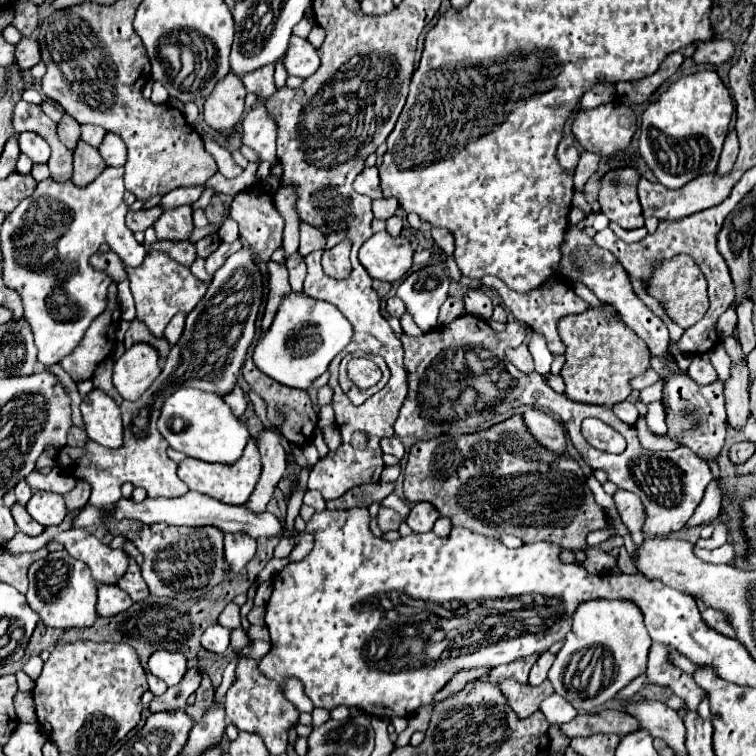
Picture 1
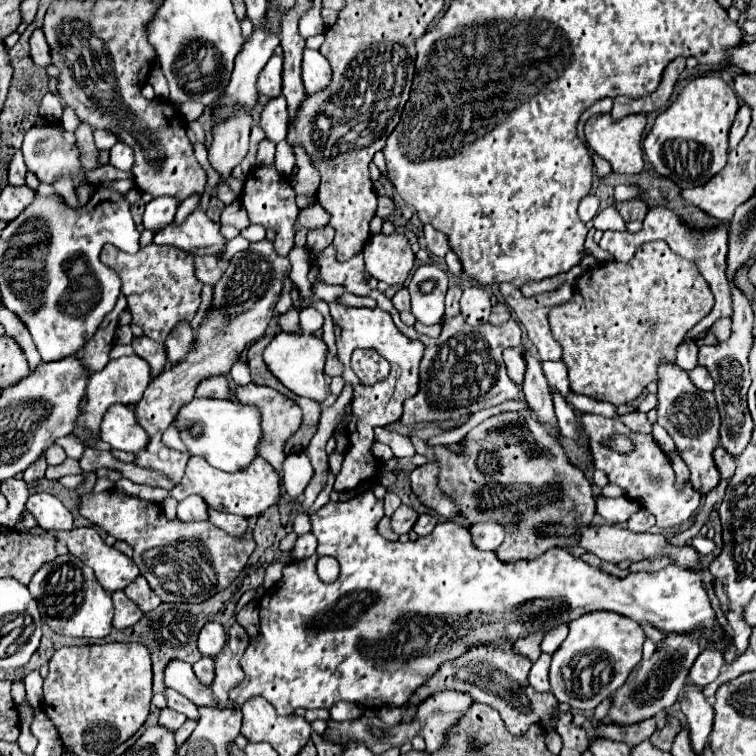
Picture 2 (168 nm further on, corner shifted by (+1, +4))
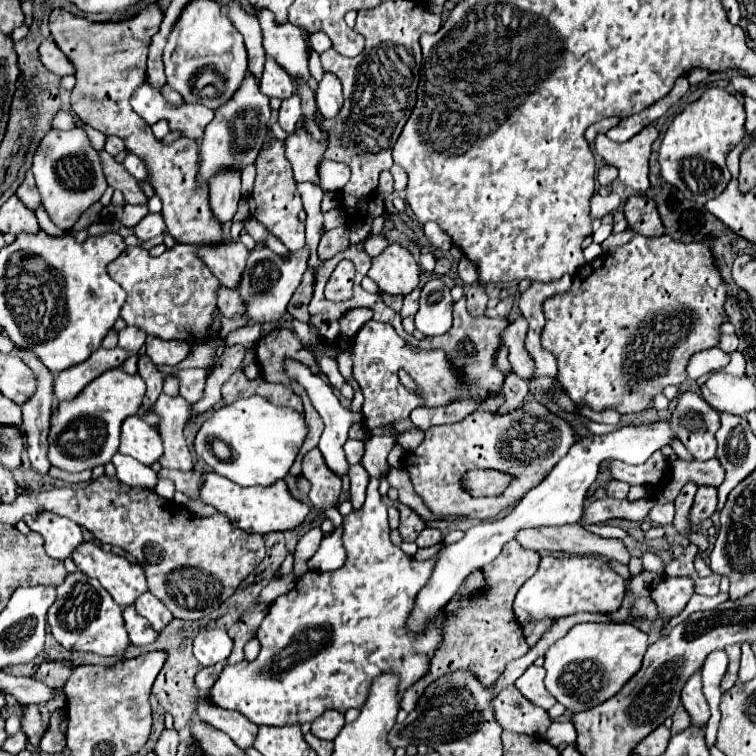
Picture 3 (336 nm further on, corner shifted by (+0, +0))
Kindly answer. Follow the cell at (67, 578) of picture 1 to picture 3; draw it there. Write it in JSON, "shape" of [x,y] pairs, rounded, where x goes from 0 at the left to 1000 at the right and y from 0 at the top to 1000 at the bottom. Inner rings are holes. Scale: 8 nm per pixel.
{"shape":[[[106,754],[87,759],[85,770],[74,775],[74,794],[63,804],[63,825],[74,849],[90,860],[156,868],[172,852],[161,820],[161,804],[148,794],[148,788],[143,788],[130,767],[108,759]]]}

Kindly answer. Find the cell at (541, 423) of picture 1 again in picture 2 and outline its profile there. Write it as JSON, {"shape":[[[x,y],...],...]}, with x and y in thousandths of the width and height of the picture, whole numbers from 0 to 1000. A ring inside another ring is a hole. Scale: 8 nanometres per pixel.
{"shape":[[[694,460],[692,463],[692,474],[694,474],[694,503],[692,503],[692,521],[694,529],[700,532],[702,545],[710,548],[713,558],[724,566],[737,563],[734,556],[734,542],[731,542],[731,526],[729,526],[729,516],[724,508],[724,500],[716,489],[716,479]]]}

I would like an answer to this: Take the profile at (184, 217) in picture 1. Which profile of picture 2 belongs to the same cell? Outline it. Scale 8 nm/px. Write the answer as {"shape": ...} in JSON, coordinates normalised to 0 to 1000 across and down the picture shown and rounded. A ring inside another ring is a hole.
{"shape":[[[258,275],[239,299],[224,296],[224,302],[210,304],[202,320],[234,325],[261,339],[292,339],[300,325],[300,317],[290,307],[290,296],[279,294],[266,275]]]}

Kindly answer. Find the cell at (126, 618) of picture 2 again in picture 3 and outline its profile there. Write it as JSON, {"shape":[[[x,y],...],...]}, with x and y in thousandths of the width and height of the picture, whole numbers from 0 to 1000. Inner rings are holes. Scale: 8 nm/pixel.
{"shape":[[[175,802],[164,804],[161,815],[164,815],[164,828],[175,852],[198,852],[206,847],[209,836],[196,825],[196,820],[183,815],[183,810]]]}

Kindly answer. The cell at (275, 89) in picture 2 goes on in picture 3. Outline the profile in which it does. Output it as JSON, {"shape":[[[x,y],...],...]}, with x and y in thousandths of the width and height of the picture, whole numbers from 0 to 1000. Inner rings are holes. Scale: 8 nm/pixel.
{"shape":[[[360,74],[352,77],[349,98],[344,106],[344,119],[357,130],[370,130],[370,132],[389,124],[389,106],[381,101],[381,95],[368,90],[368,85],[360,79]]]}

